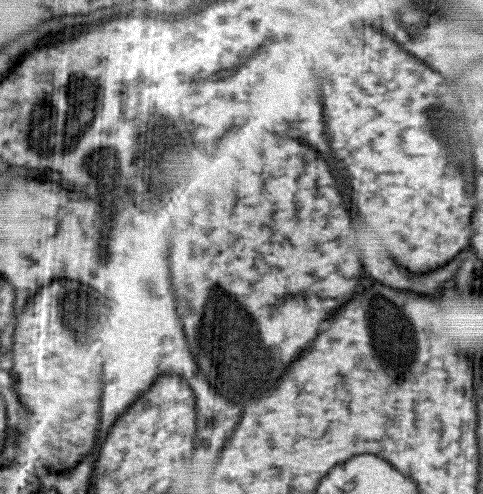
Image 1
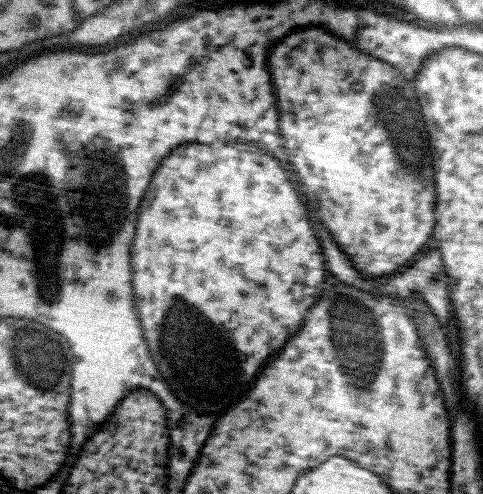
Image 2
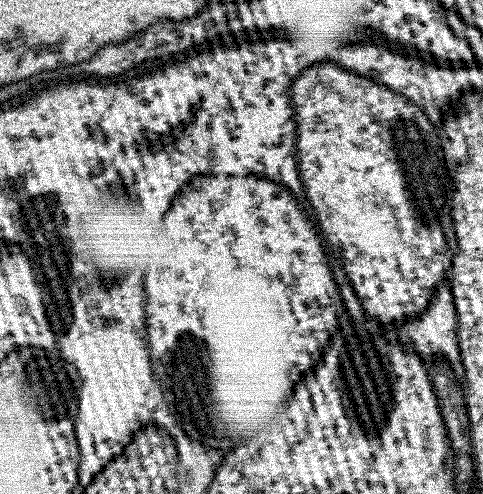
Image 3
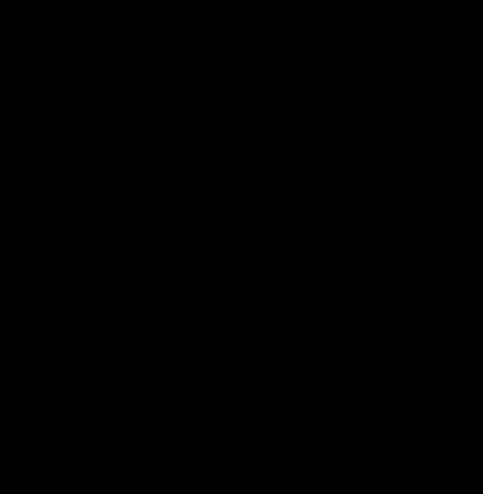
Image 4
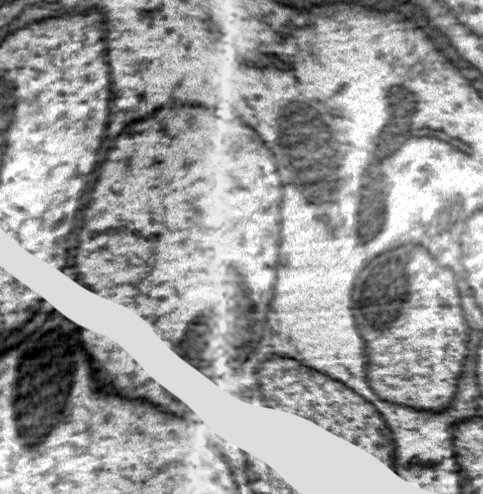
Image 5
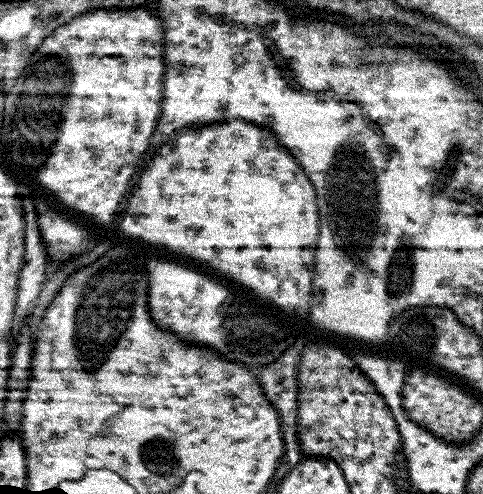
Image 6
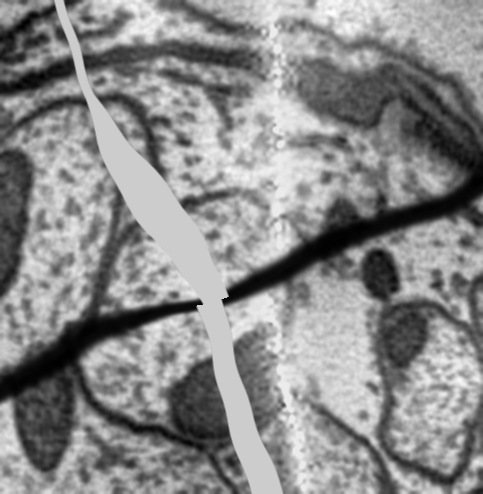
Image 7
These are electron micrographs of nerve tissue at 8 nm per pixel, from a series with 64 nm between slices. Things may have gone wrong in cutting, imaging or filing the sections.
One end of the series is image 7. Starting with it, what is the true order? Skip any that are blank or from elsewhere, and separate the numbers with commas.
7, 6, 5, 3, 2, 1

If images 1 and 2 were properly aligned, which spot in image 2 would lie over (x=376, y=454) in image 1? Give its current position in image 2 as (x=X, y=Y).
(x=346, y=445)

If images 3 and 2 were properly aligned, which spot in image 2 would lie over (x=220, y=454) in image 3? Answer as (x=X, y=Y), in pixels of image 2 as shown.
(x=213, y=428)

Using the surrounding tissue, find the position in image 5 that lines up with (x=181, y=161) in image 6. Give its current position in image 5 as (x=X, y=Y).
(x=133, y=162)

